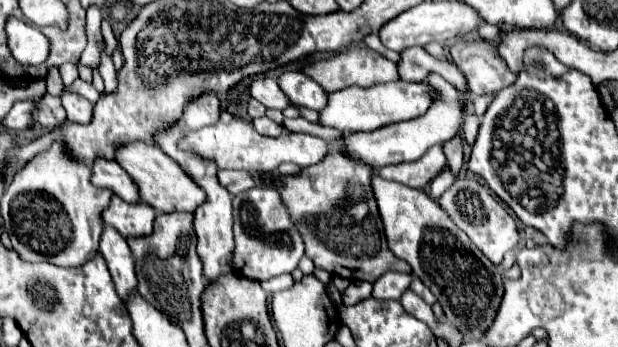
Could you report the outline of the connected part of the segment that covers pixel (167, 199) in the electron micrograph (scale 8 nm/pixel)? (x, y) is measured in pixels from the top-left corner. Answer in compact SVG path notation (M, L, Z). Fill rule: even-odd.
M128 142L116 146L116 162L128 172L128 176L136 182L140 200L156 208L156 212L176 212L186 210L194 212L206 200L206 194L196 186L196 182L174 162L166 156L158 146L146 142Z

